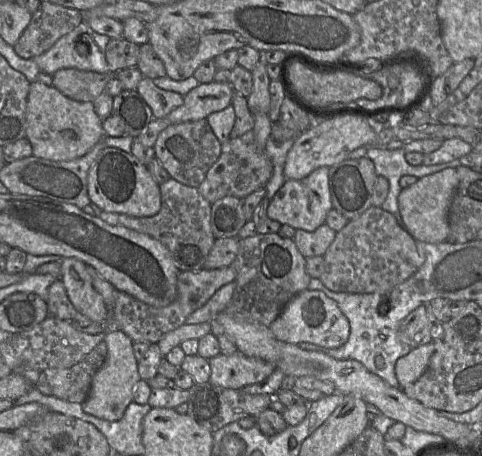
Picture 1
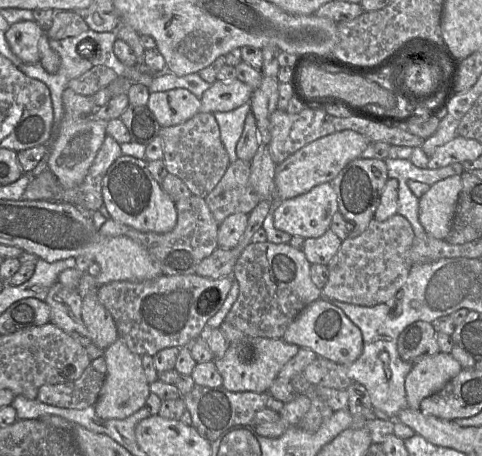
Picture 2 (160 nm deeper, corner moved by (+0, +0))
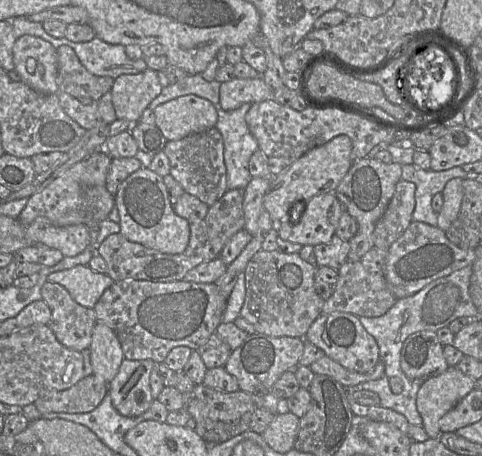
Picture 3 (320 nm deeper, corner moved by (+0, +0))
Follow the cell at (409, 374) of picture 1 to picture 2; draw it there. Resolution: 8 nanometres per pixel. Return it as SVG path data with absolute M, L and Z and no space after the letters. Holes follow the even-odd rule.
M441 351L420 359L405 379L408 407L420 410L423 399L439 392L462 369L451 354Z

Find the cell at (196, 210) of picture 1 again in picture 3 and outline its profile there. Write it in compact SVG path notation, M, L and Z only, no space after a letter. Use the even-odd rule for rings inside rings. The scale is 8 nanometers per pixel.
M205 220L189 222L190 238L187 248L180 254L167 254L129 241L122 234L109 235L98 247L95 254L100 255L107 264L107 274L114 283L122 280L145 280L151 282L174 282L183 280L196 266L217 257L209 242Z

